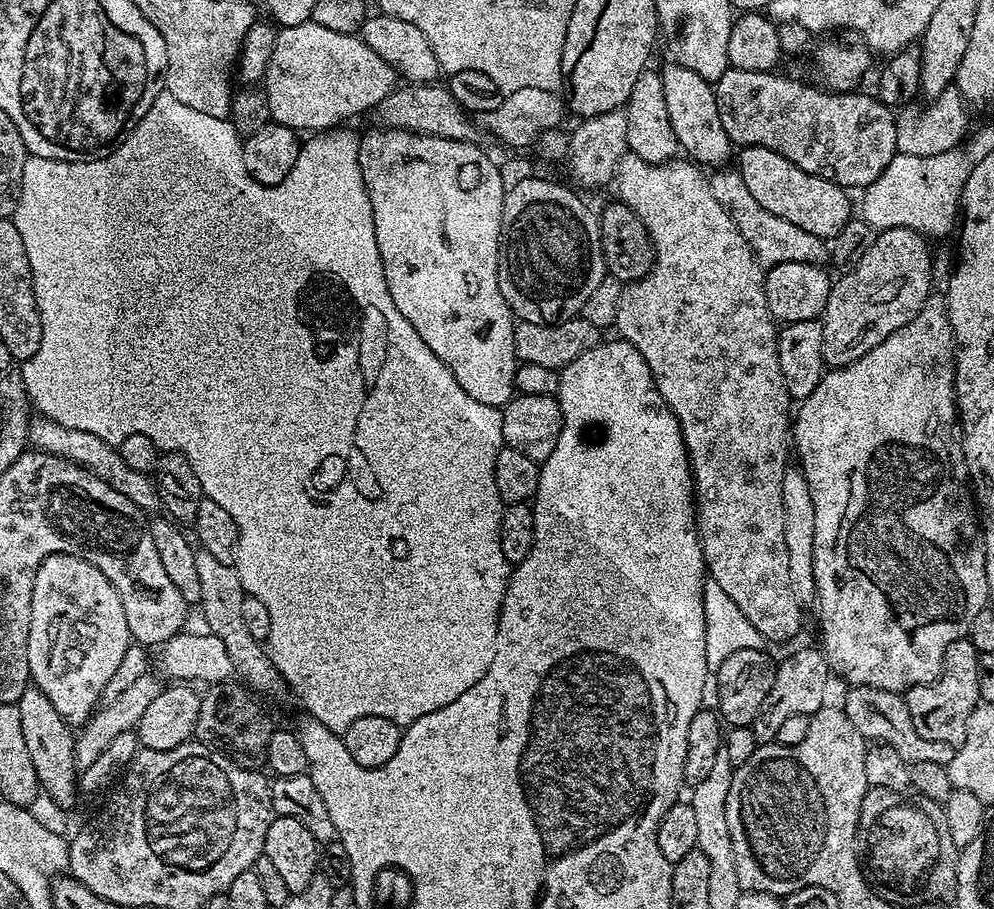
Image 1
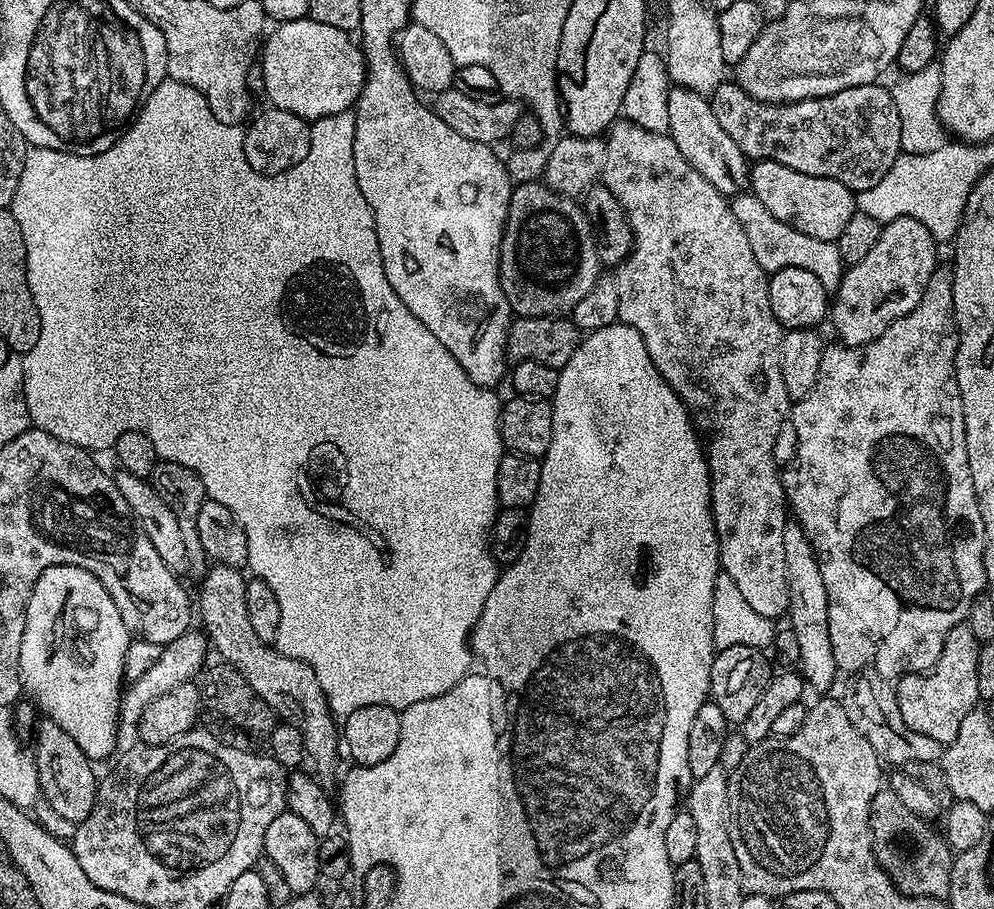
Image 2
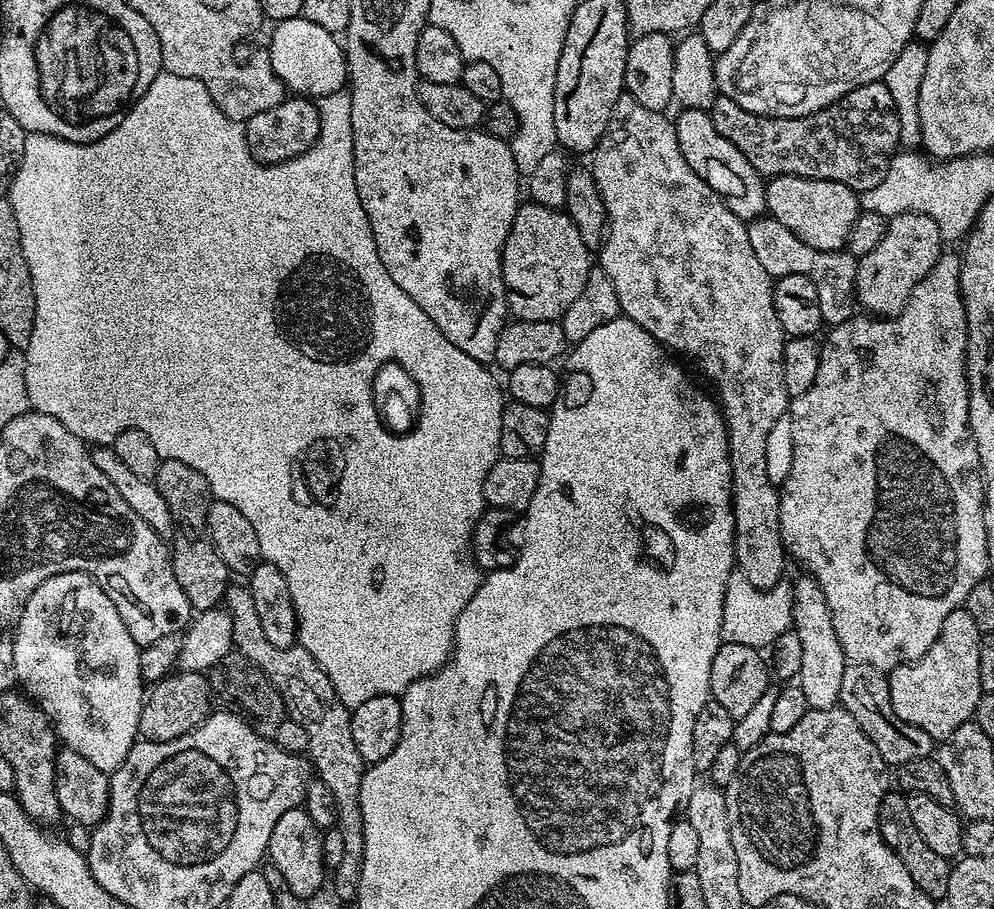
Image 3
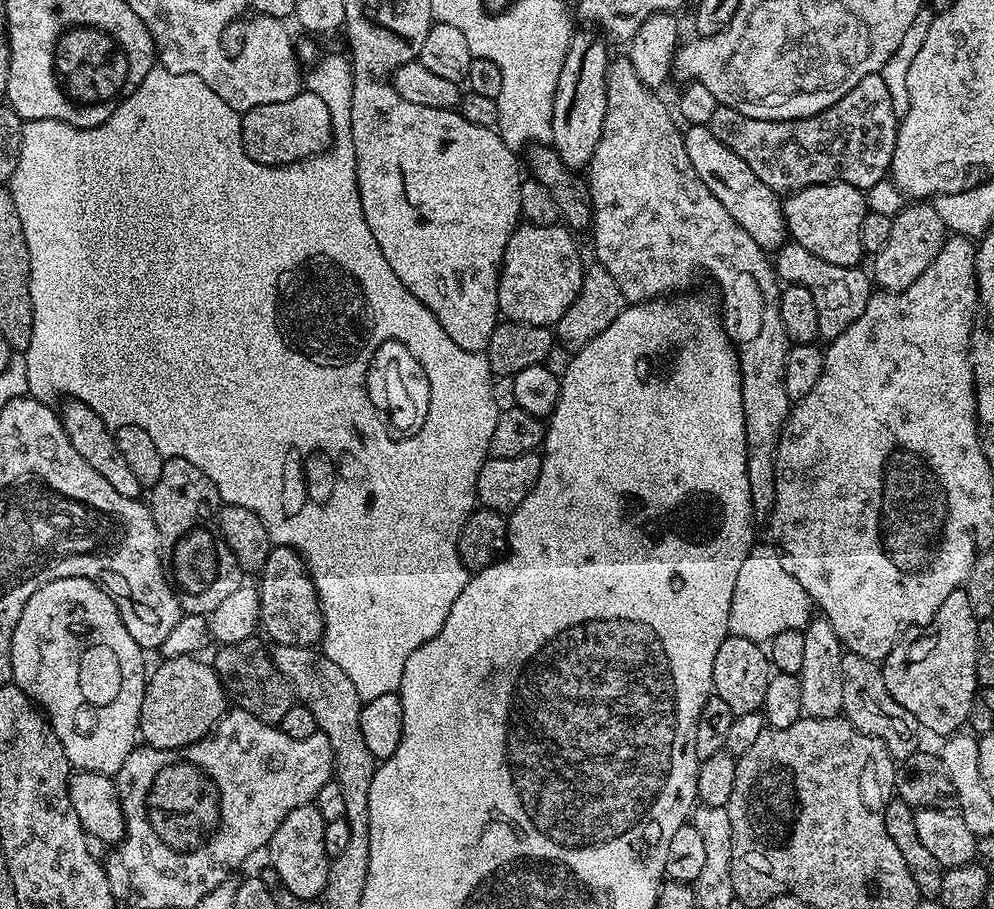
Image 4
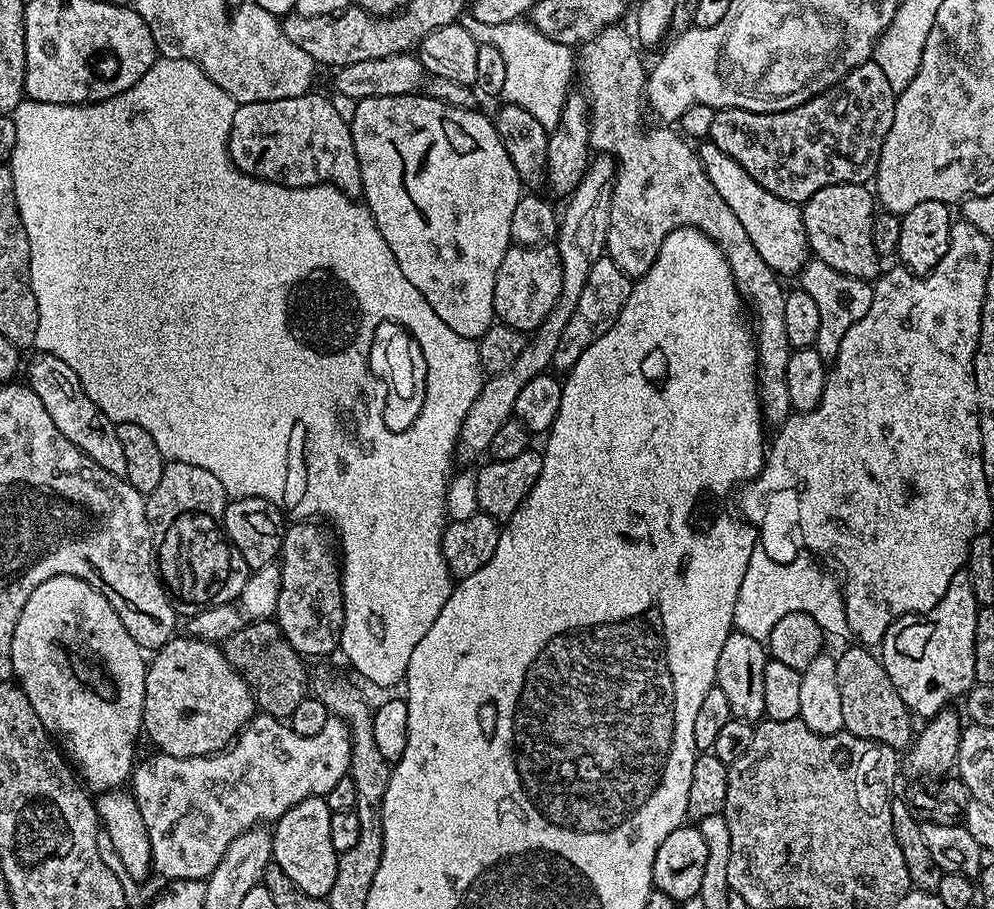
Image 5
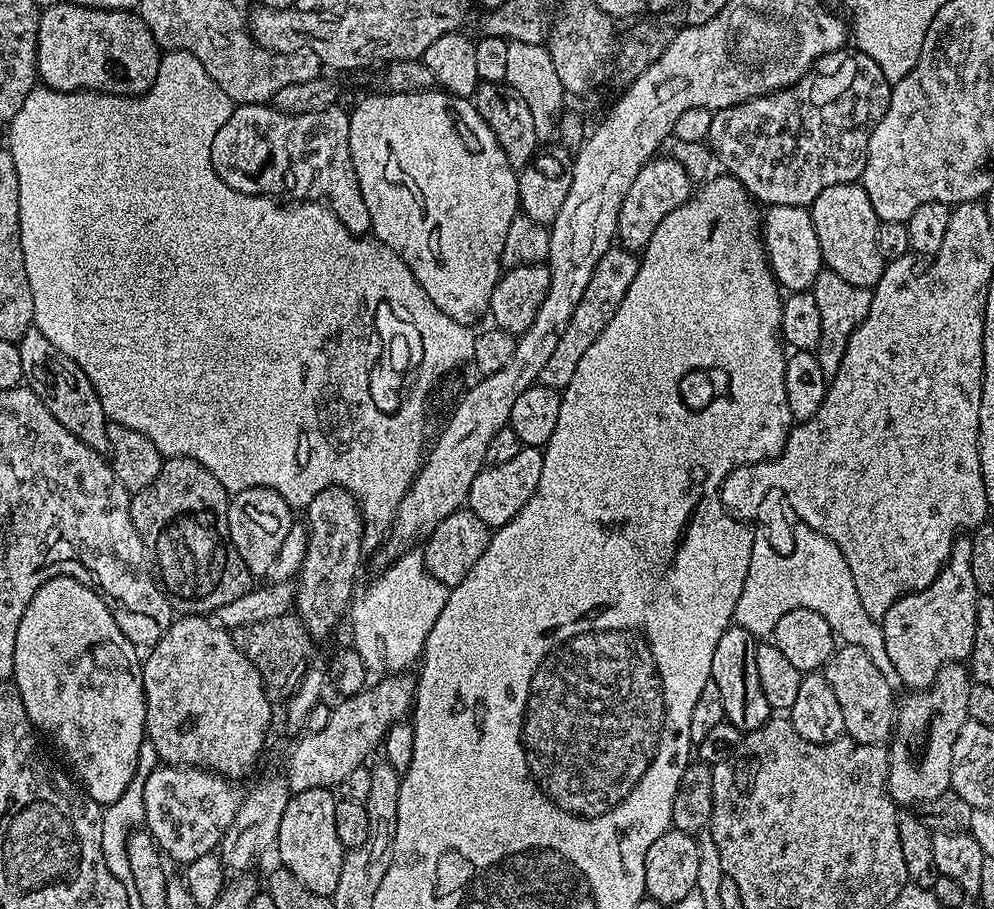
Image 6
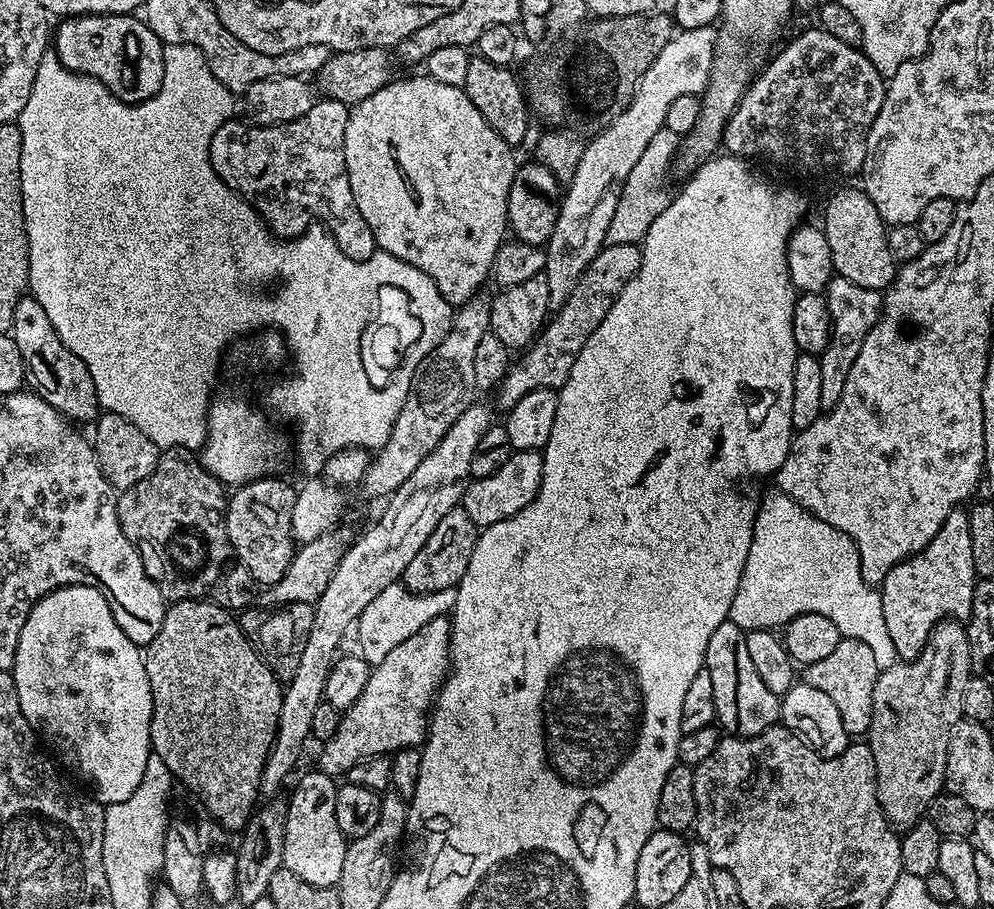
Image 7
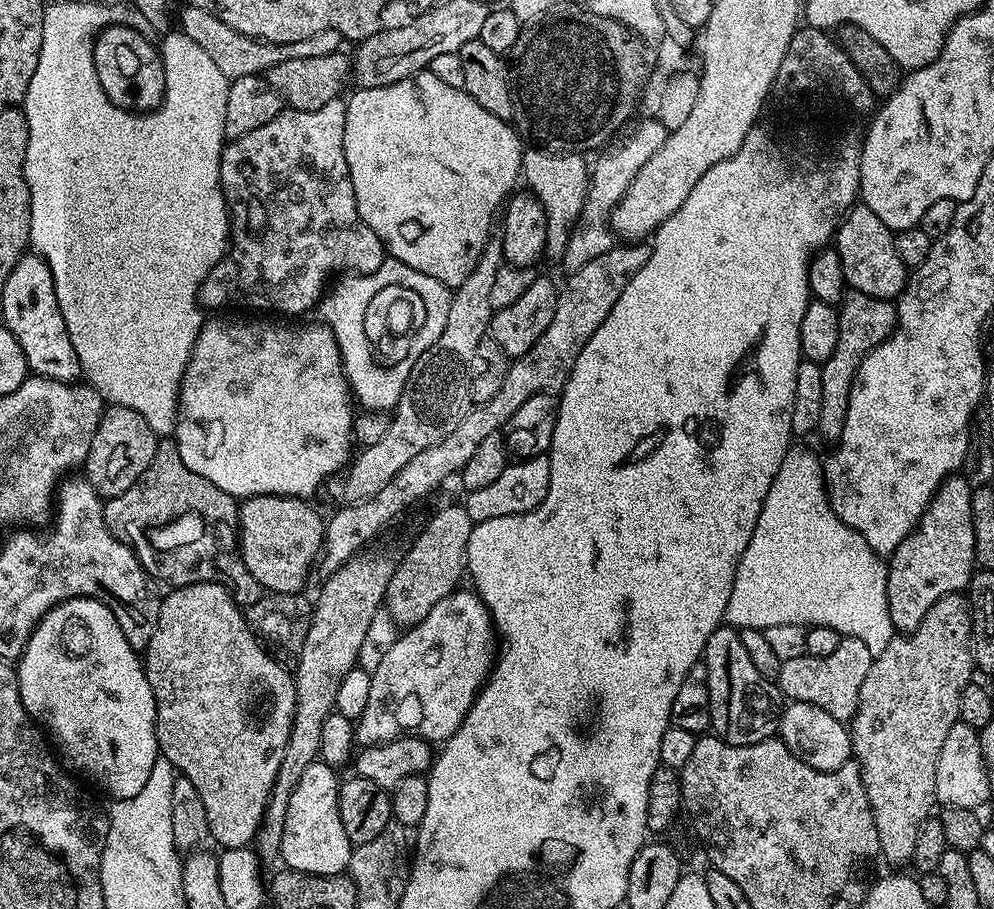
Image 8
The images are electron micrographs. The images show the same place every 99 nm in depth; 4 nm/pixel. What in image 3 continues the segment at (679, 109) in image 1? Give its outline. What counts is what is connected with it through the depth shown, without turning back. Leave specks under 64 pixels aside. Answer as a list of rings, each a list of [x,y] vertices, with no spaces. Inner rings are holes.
[[[685,108],[679,114],[681,116],[675,117],[674,120],[678,146],[682,150],[682,158],[690,162],[694,174],[698,174],[698,178],[705,180],[710,190],[714,190],[724,199],[724,204],[738,219],[745,222],[759,220],[766,212],[764,207],[765,177],[756,172],[754,166],[750,166],[750,162],[746,162],[742,150],[738,150],[734,142],[722,138],[722,134],[714,130],[714,122],[708,112]]]

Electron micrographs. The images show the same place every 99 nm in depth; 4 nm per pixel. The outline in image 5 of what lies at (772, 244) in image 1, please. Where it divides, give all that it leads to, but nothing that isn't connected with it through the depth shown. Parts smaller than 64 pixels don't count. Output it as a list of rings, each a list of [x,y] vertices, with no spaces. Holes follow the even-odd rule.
[[[815,258],[809,259],[799,272],[798,284],[806,290],[806,294],[810,294],[810,298],[814,298],[818,306],[818,338],[814,346],[825,362],[831,362],[838,354],[838,346],[842,346],[842,338],[846,338],[846,330],[850,330],[850,326],[854,326],[854,322],[870,310],[873,285],[850,274],[842,274],[834,270],[834,266],[826,266],[826,262]]]

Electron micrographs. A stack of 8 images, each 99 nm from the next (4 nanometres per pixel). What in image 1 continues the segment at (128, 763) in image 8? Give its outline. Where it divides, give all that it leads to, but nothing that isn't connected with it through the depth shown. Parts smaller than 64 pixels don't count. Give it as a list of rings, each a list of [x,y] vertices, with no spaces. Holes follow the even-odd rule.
[[[58,554],[46,558],[38,566],[34,578],[34,598],[30,610],[30,674],[31,683],[46,698],[50,698],[54,710],[62,714],[67,724],[83,726],[88,723],[93,712],[101,703],[100,695],[106,690],[106,682],[118,665],[122,663],[122,654],[126,654],[132,640],[130,630],[126,626],[126,610],[122,610],[122,598],[118,598],[118,590],[110,586],[106,574],[98,570],[98,566],[90,566],[82,558],[74,558],[66,554]]]

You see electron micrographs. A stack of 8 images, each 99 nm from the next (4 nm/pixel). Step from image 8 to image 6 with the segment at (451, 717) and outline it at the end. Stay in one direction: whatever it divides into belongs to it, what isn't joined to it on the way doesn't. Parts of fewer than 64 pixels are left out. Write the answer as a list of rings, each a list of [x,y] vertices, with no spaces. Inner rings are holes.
[[[388,674],[376,685],[365,687],[356,696],[345,696],[332,709],[330,722],[322,730],[308,732],[288,756],[286,779],[293,793],[315,788],[335,789],[364,759],[384,743],[389,728],[401,723],[411,713],[416,695],[416,680],[408,674]],[[373,687],[373,688],[372,688]]]

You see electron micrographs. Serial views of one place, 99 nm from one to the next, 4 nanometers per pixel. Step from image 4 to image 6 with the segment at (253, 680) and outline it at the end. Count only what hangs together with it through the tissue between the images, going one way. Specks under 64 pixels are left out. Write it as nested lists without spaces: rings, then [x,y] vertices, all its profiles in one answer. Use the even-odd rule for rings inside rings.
[[[296,614],[266,618],[262,622],[254,622],[250,626],[231,629],[232,641],[250,658],[254,670],[262,678],[268,699],[273,702],[286,702],[299,688],[304,676],[308,673],[312,656],[314,639],[306,626]]]

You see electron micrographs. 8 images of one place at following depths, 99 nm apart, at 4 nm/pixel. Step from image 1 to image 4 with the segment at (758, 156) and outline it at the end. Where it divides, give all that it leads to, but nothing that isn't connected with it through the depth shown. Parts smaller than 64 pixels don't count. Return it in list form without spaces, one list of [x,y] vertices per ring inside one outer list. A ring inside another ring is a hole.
[[[819,184],[806,186],[802,190],[785,195],[784,221],[788,224],[788,235],[806,250],[834,262],[834,266],[857,267],[866,256],[862,246],[862,218],[868,210],[868,201],[861,189],[849,184]]]

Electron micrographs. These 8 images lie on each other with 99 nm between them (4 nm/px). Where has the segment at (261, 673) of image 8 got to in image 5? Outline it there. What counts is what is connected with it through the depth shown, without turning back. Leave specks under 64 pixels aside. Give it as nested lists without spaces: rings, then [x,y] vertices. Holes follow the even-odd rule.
[[[187,634],[173,635],[172,639],[151,657],[144,677],[144,723],[142,725],[146,736],[157,744],[159,751],[165,756],[190,758],[191,756],[211,756],[214,752],[223,752],[239,736],[257,711],[256,701],[248,683],[244,681],[226,662],[223,647],[211,644],[205,640],[195,640]]]

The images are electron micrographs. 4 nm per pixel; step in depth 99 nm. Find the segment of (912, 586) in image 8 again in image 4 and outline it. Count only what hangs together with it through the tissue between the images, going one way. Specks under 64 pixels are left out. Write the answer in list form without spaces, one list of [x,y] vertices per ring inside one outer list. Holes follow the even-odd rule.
[[[963,588],[954,590],[954,594],[950,594],[950,598],[946,598],[946,602],[942,602],[942,606],[938,610],[938,614],[932,619],[931,624],[927,625],[925,636],[916,636],[913,640],[905,639],[903,642],[893,644],[890,654],[882,662],[884,669],[884,681],[886,682],[886,690],[890,690],[890,698],[894,698],[894,702],[898,702],[898,706],[902,706],[902,710],[910,710],[910,714],[914,714],[914,718],[920,724],[921,729],[925,733],[933,732],[939,738],[947,738],[963,729],[968,723],[968,715],[970,714],[970,706],[974,702],[978,691],[976,683],[976,647],[978,646],[978,621],[974,610],[970,607],[970,598],[966,598]]]

